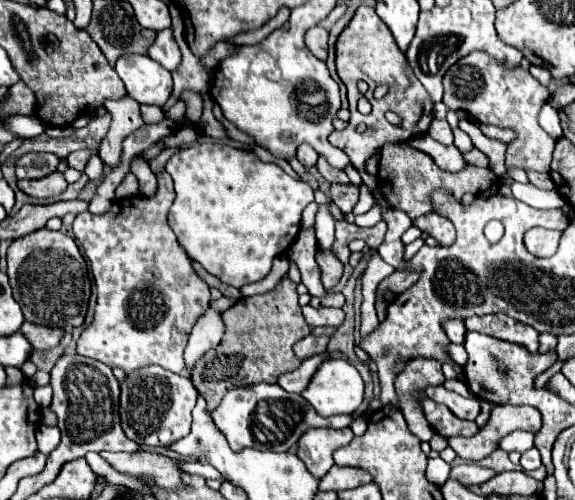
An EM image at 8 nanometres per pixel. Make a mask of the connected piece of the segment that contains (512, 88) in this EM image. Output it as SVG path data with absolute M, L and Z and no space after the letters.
M472 51L456 61L444 75L444 103L454 111L468 111L476 121L498 127L510 127L518 131L518 139L506 149L506 167L532 169L540 173L550 171L554 139L540 127L538 113L548 103L550 91L540 85L526 69L504 67L486 51Z

